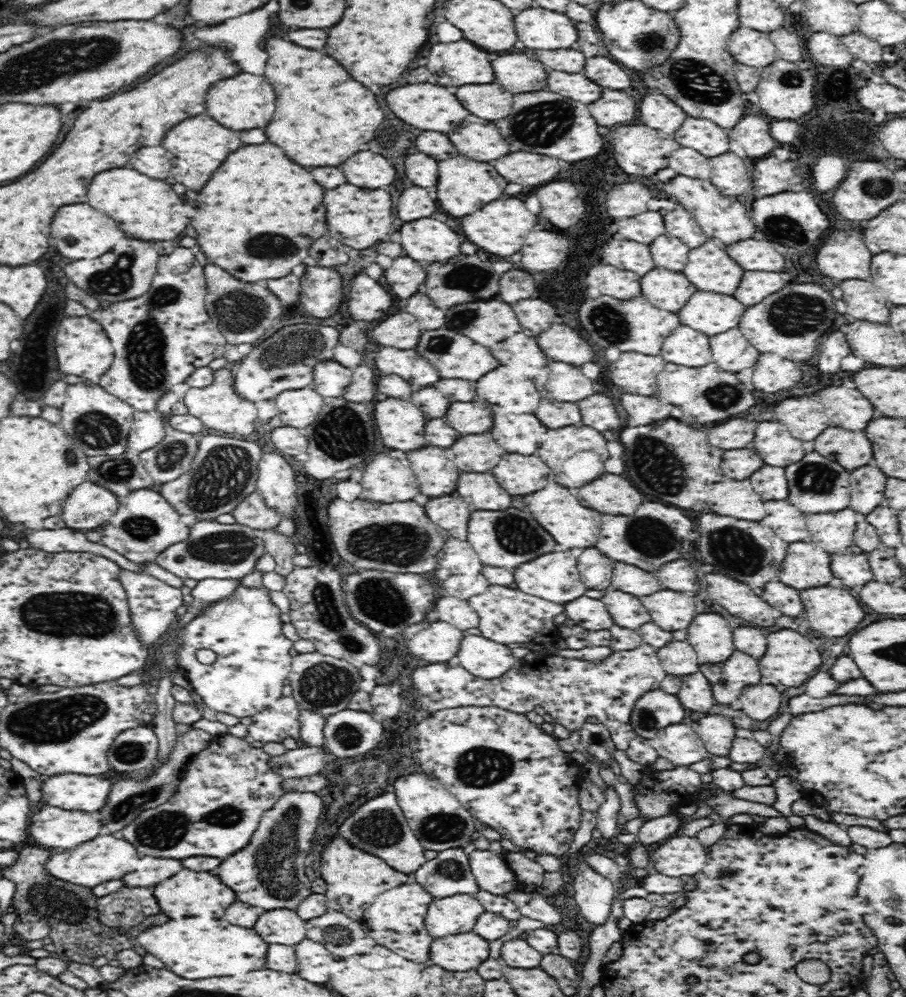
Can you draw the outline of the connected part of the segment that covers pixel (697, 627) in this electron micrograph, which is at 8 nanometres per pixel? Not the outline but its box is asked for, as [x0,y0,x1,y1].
[685,614,735,665]

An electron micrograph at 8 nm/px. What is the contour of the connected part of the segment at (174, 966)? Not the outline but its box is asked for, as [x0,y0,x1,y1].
[137,917,268,980]

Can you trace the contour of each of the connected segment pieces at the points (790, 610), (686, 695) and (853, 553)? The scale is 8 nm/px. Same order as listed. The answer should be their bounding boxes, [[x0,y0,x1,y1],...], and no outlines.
[[759,580,804,618],[675,671,716,714],[831,545,873,586]]

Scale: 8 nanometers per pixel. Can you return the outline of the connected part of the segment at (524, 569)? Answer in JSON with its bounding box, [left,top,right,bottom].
[512,550,587,604]

